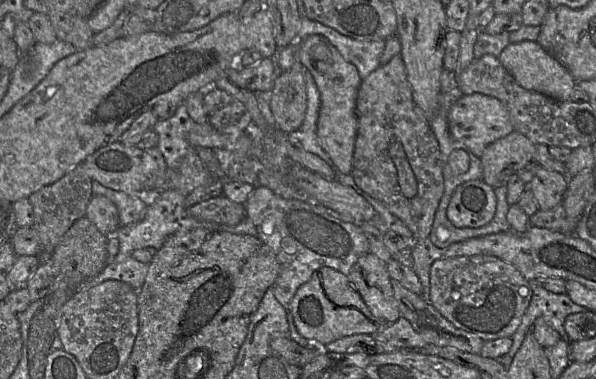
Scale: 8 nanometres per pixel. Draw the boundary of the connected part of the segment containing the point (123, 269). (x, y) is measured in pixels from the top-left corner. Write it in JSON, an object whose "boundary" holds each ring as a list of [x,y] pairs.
{"boundary":[[[118,254],[97,276],[84,282],[81,288],[91,287],[107,280],[117,280],[125,282],[136,291],[139,291],[147,276],[149,264],[137,261],[131,257],[118,262],[116,261],[117,256]]]}

